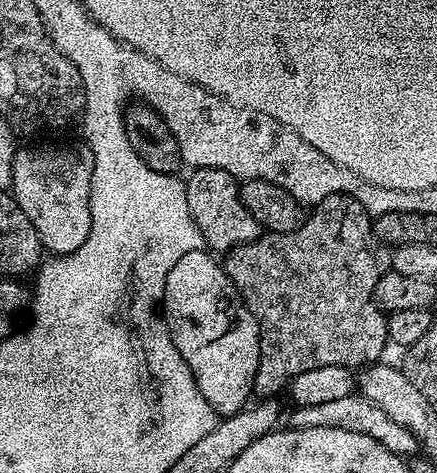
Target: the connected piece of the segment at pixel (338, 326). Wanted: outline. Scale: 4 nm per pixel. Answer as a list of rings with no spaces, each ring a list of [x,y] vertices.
[[[333,194],[317,203],[309,211],[308,217],[300,228],[292,232],[283,234],[263,233],[255,242],[249,242],[243,246],[237,246],[235,250],[229,251],[225,255],[224,265],[226,274],[232,280],[232,284],[238,290],[238,295],[242,298],[242,303],[252,312],[252,316],[258,325],[258,339],[260,340],[260,360],[256,364],[256,376],[254,377],[254,394],[259,399],[270,400],[278,393],[285,391],[289,387],[290,381],[300,372],[308,372],[308,368],[324,368],[325,366],[349,366],[351,368],[365,368],[377,363],[378,358],[388,347],[387,337],[387,315],[374,303],[374,289],[376,284],[380,284],[380,276],[384,276],[390,269],[390,250],[378,241],[374,235],[374,224],[370,213],[362,207],[358,201],[347,194]]]

